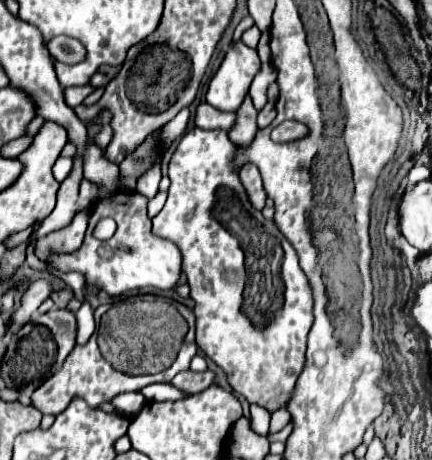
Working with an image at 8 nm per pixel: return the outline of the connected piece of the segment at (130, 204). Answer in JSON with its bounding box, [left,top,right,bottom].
[43,191,183,297]

